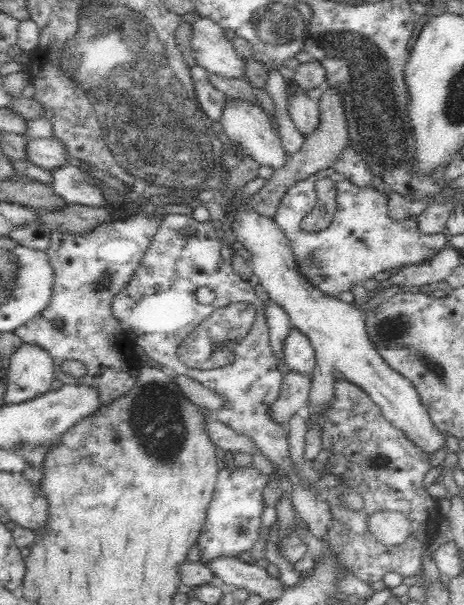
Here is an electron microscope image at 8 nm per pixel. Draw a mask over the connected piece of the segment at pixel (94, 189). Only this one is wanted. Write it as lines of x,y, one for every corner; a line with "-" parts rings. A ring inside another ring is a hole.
66,163
50,171
50,188
64,199
66,204
93,207
106,205
101,187
83,167
76,168

